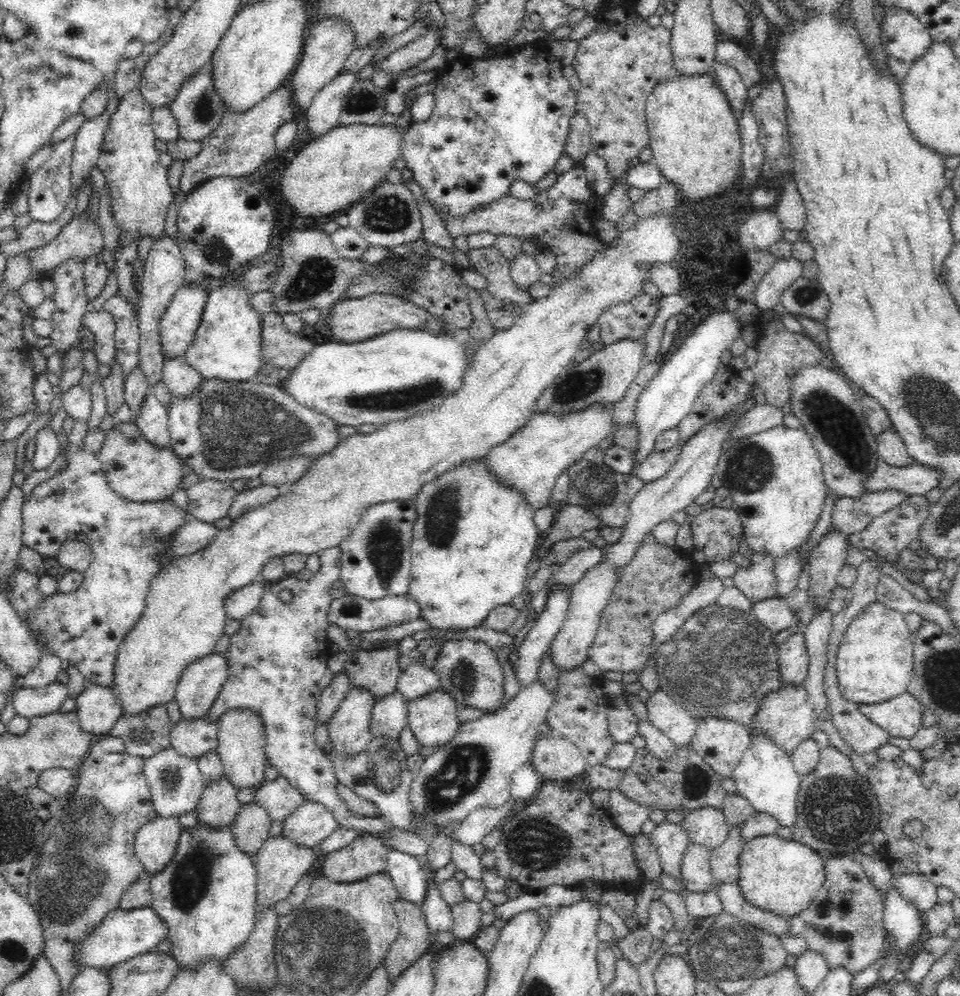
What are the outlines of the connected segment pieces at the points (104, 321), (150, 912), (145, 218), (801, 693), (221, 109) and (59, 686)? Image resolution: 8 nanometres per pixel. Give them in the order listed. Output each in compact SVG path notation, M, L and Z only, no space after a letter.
M104 309L98 312L86 311L83 326L94 335L93 349L97 364L111 364L115 358L115 330L116 325L112 315Z
M151 906L109 912L100 926L82 942L80 961L84 969L112 969L130 958L151 953L152 948L167 940L170 929Z
M139 86L121 96L118 108L107 126L97 160L107 180L114 220L121 230L119 239L125 245L146 234L158 238L164 232L166 210L172 202L173 191L168 183L167 168L160 162L160 154L154 147L157 137L152 126L152 111L150 103L140 94Z
M784 684L778 690L769 692L760 703L752 724L756 733L768 735L784 752L791 754L796 747L820 728L820 718L814 716L814 705L804 684Z
M210 64L194 72L182 82L176 98L170 102L169 106L174 119L178 121L179 137L184 140L201 141L220 124L223 115L228 111L228 105L222 101L215 87Z
M54 681L40 688L20 688L13 694L16 714L24 718L44 716L59 710L68 698L67 684Z

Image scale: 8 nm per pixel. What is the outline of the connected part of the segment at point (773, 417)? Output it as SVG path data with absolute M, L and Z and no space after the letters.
M755 403L742 417L742 420L731 430L731 441L744 436L752 436L770 430L774 426L782 425L784 420L782 407L770 403Z

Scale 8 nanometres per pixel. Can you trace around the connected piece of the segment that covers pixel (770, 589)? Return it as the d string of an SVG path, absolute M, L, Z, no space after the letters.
M751 552L747 566L736 566L734 587L742 591L752 603L777 595L778 578L774 567L775 557L767 552Z

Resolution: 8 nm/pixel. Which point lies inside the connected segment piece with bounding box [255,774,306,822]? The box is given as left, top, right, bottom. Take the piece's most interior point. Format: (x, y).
(278, 796)

